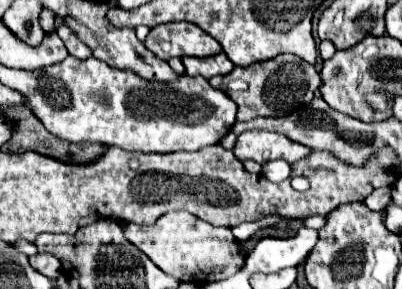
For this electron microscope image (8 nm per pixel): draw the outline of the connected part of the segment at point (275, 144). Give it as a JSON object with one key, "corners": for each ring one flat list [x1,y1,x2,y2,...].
{"corners":[[250,130,242,132,234,146,234,156,238,160,256,160,258,164,264,164,268,160,286,160,294,164,296,160,310,154,310,148,298,142,292,142,284,134,266,132,266,130]]}

